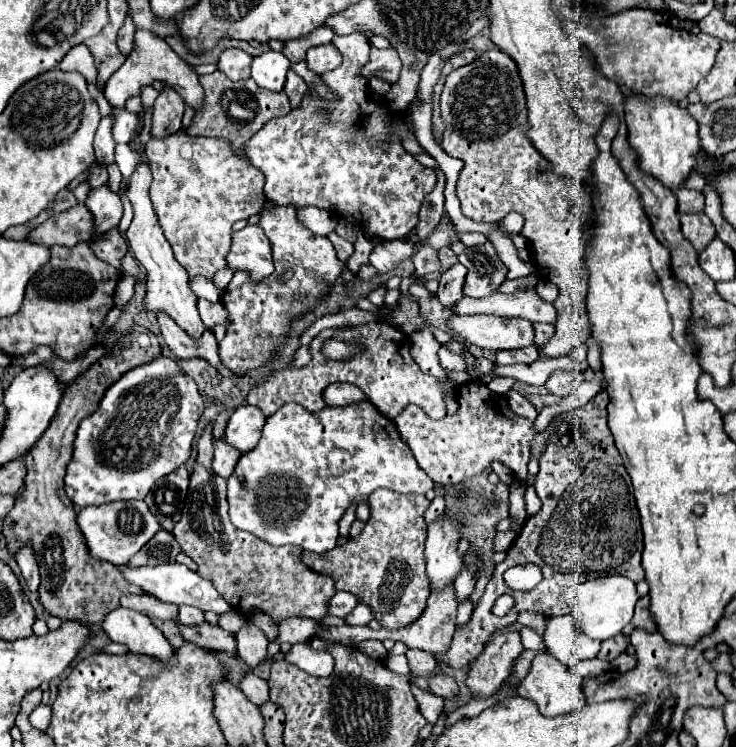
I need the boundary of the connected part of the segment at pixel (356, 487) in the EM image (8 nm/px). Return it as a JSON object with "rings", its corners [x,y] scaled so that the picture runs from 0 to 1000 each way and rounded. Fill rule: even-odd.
{"rings":[[[501,535],[466,546],[439,546],[429,553],[417,552],[401,539],[382,544],[363,560],[352,594],[325,613],[308,648],[311,693],[319,707],[341,712],[371,731],[398,728],[431,742],[455,734],[463,691],[474,677],[501,672],[501,661],[512,653],[529,653],[542,661],[577,661],[591,653],[591,645],[567,627],[561,605],[556,605],[556,597],[545,589],[534,562],[518,554]]]}

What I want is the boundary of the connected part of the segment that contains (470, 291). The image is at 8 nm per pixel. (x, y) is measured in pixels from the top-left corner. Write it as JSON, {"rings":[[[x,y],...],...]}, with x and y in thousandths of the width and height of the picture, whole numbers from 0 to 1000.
{"rings":[[[664,321],[659,327],[632,332],[632,359],[637,359],[632,372],[632,396],[643,399],[670,394],[670,388],[689,372],[689,359]]]}

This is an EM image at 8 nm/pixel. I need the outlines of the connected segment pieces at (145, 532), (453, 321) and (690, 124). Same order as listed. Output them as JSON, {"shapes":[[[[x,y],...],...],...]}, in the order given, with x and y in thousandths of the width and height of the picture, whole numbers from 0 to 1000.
{"shapes":[[[[167,669],[113,680],[105,691],[105,701],[121,728],[121,739],[156,758],[173,755],[175,747],[183,744],[183,739],[189,739],[219,710],[219,701],[202,685],[197,669]]],[[[662,420],[613,423],[610,436],[632,458],[664,469],[702,469],[724,461],[724,434],[713,426],[678,426]]],[[[852,131],[849,161],[855,174],[852,187],[865,206],[865,222],[914,257],[928,252],[944,225],[947,206],[952,203],[947,163],[933,153],[933,147],[925,147],[920,139],[909,139],[906,134]]]]}

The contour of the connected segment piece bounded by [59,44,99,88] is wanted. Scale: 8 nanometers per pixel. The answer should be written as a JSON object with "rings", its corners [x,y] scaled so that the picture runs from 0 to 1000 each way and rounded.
{"rings":[[[115,59],[99,62],[88,78],[80,86],[80,94],[86,96],[107,96],[115,102],[118,112],[126,112],[129,118],[135,118],[135,102],[132,102],[132,88],[129,88],[129,78],[124,72],[124,67]]]}

